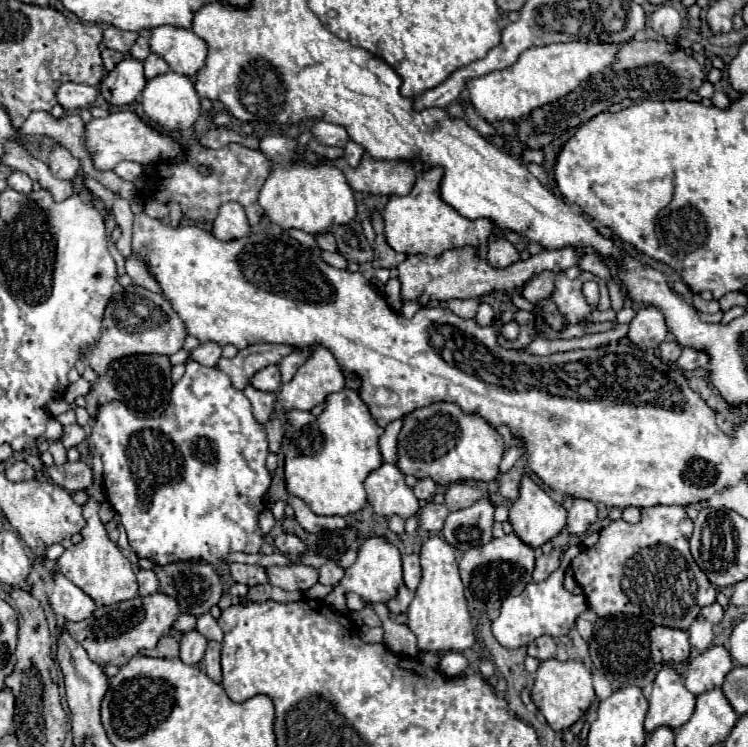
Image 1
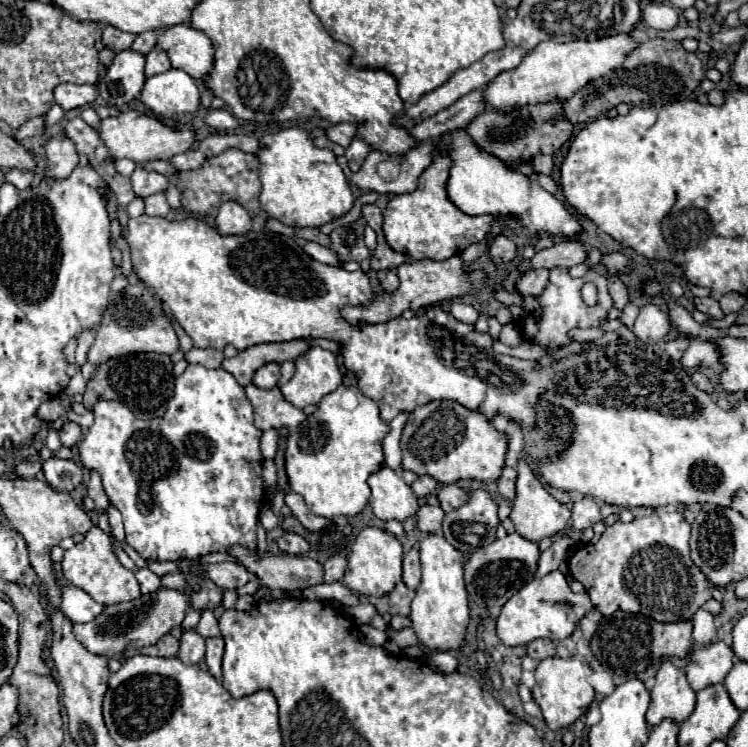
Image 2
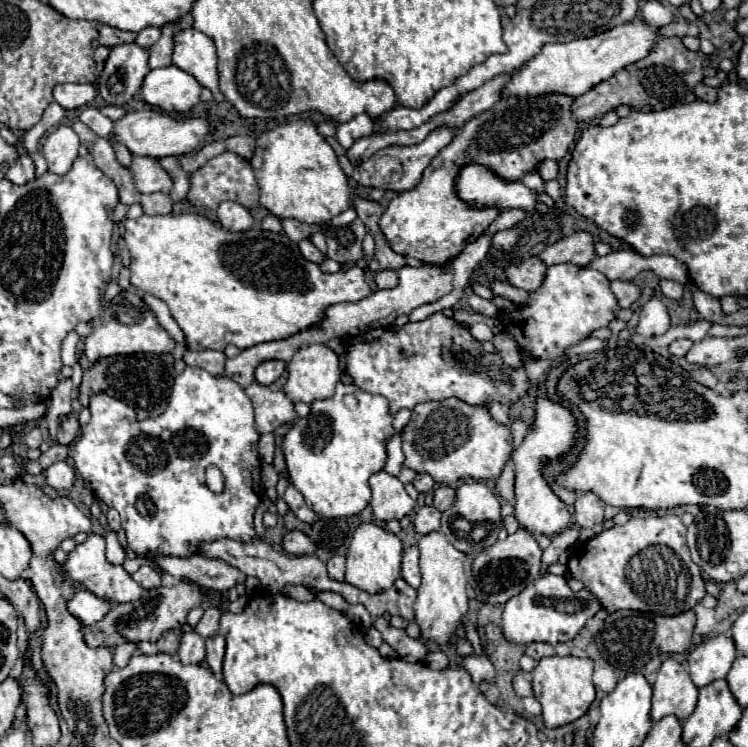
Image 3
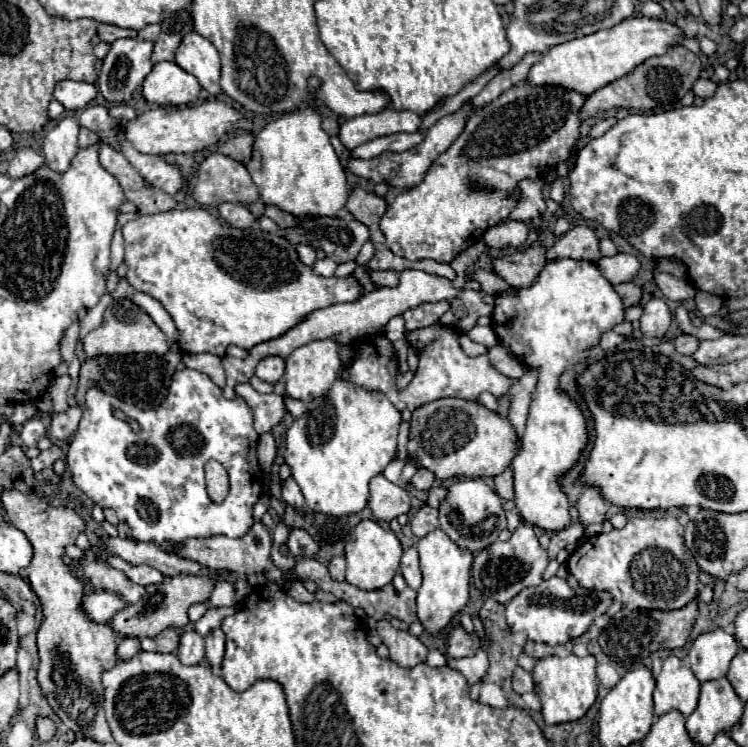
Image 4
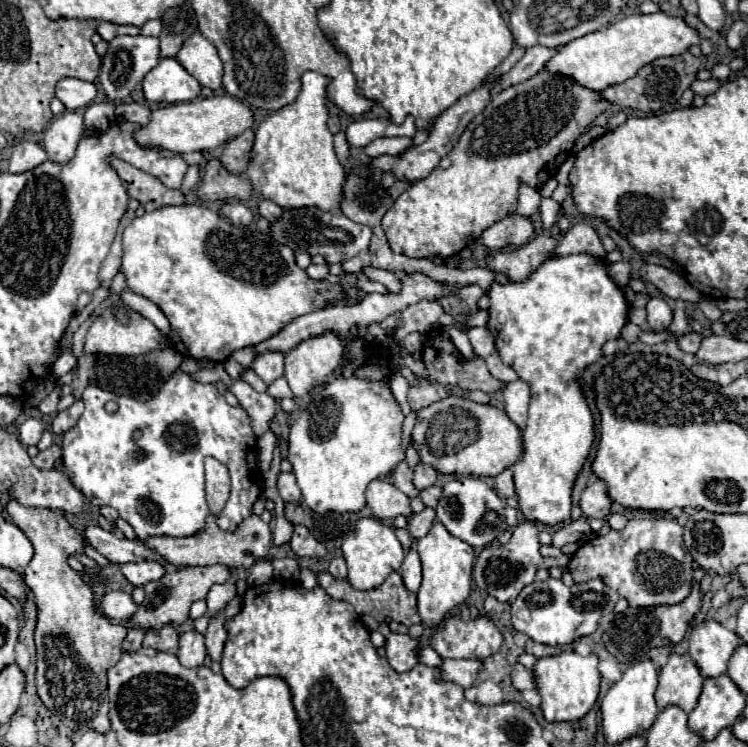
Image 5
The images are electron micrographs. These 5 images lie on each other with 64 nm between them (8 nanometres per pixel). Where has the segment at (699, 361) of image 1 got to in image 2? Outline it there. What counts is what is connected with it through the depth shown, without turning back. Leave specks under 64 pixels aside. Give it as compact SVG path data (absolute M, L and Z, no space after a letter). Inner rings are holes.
M692 340L688 350L684 352L684 356L680 358L684 368L710 368L714 364L718 364L718 350L716 344L712 342L704 342L704 340Z

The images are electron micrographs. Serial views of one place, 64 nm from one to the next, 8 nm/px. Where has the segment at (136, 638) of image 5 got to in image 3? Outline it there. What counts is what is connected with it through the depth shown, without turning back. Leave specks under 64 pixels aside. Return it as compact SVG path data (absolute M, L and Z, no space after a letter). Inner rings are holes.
M122 644L122 646L118 646L118 648L114 650L114 666L116 666L116 668L124 668L124 666L128 664L130 656L134 654L134 650L136 650L134 644Z

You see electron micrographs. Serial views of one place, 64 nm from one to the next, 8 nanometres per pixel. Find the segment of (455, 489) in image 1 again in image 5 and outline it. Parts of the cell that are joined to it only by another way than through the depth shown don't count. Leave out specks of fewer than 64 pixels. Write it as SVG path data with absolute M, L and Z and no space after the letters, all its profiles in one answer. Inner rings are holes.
M432 486L432 488L426 488L426 490L422 490L422 502L428 506L428 508L436 508L436 504L438 504L438 500L440 500L440 496L442 496L442 488L438 488L438 486Z

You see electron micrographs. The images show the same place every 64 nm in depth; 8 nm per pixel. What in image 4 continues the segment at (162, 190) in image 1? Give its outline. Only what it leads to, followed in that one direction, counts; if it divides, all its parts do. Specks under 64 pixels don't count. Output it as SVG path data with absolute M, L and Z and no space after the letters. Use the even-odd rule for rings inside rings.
M210 154L198 166L192 196L202 206L218 206L222 202L248 206L258 202L258 188L242 162L224 154Z

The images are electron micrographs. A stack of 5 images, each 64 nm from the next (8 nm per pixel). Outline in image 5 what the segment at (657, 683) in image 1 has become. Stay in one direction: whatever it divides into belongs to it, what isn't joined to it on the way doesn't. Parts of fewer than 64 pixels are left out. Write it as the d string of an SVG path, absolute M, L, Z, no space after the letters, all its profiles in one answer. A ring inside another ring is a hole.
M670 654L658 676L656 704L660 710L666 706L680 706L684 712L692 712L700 698L702 684L704 678L690 656Z

